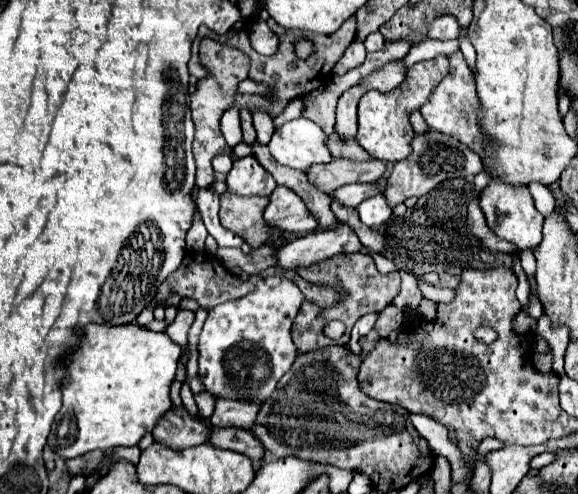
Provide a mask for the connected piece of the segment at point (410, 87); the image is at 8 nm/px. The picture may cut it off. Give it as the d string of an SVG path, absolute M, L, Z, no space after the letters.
M437 56L433 60L423 60L415 64L403 84L391 92L369 90L359 100L359 130L357 140L363 148L373 148L373 156L385 162L399 162L411 154L411 142L415 138L409 114L417 112L425 100L431 98L439 82L449 74L449 56Z

